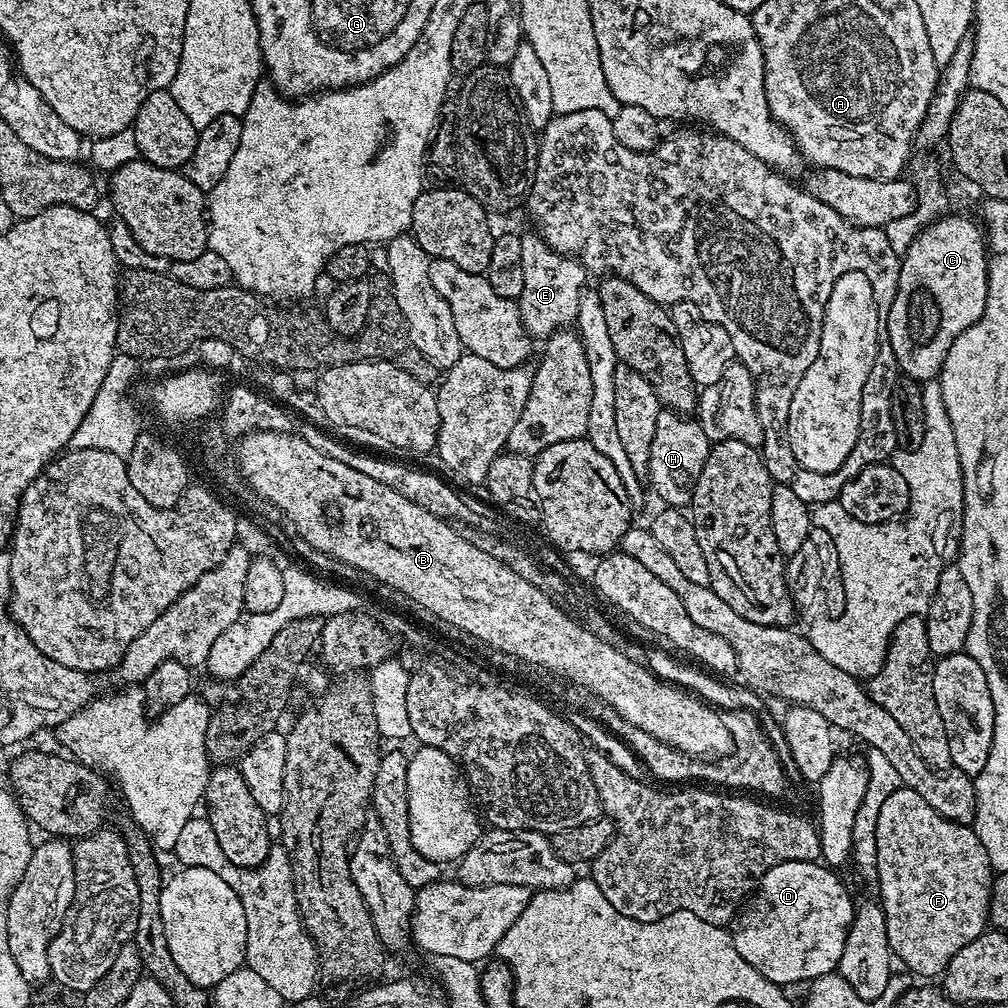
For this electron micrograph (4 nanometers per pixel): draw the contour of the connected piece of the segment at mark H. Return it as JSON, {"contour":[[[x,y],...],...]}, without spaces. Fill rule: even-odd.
{"contour":[[[661,410],[654,430],[654,442],[650,446],[650,462],[646,477],[647,483],[652,483],[661,505],[681,510],[691,505],[694,486],[698,482],[698,474],[702,474],[709,447],[706,430],[702,430],[699,420],[688,414]]]}

